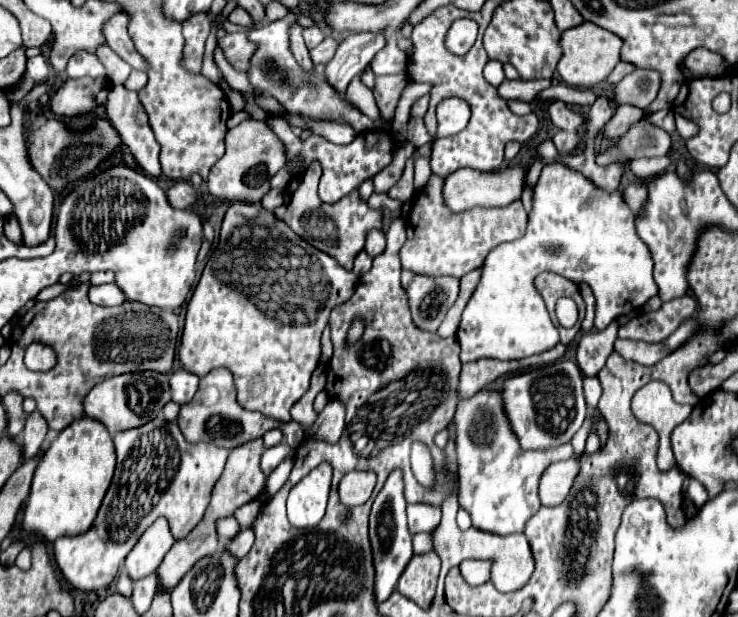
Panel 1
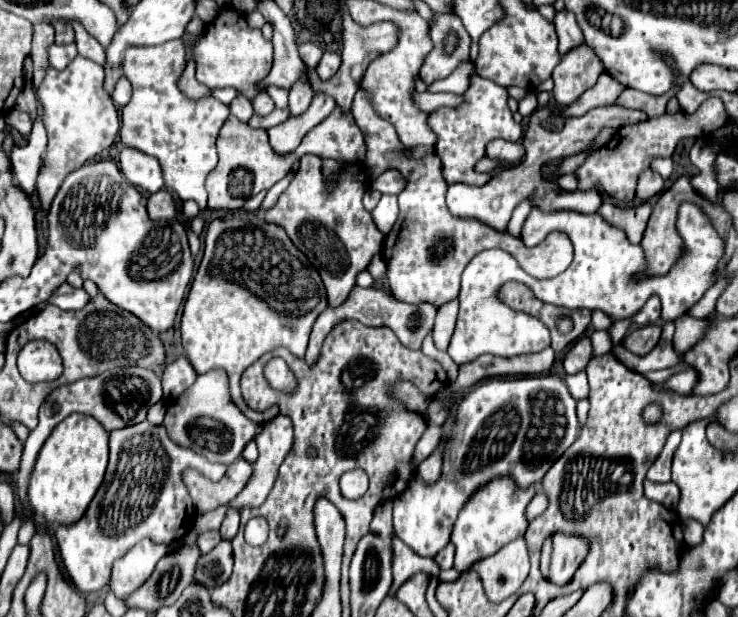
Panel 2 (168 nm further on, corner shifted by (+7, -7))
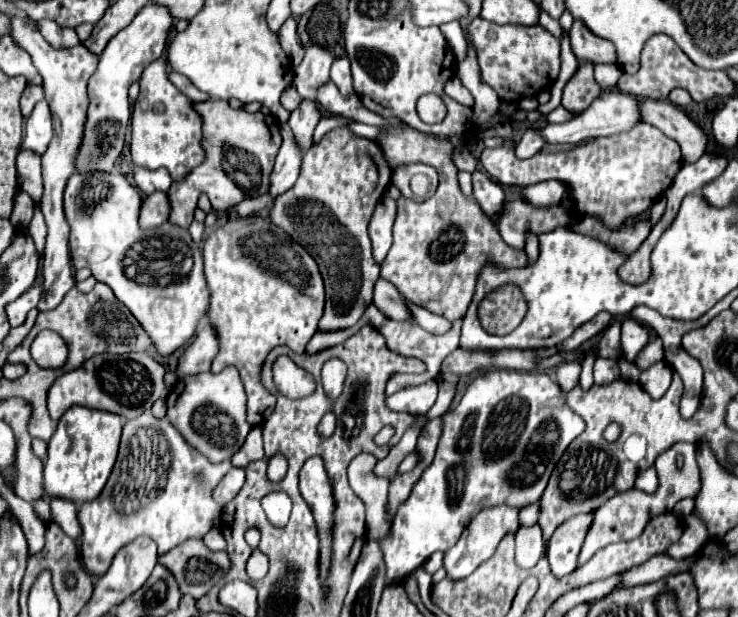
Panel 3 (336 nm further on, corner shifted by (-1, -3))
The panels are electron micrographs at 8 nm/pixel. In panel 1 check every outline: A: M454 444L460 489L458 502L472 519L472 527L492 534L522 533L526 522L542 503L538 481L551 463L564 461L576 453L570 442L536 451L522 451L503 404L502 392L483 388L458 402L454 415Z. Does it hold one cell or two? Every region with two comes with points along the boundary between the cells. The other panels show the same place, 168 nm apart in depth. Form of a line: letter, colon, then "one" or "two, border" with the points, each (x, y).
A: one

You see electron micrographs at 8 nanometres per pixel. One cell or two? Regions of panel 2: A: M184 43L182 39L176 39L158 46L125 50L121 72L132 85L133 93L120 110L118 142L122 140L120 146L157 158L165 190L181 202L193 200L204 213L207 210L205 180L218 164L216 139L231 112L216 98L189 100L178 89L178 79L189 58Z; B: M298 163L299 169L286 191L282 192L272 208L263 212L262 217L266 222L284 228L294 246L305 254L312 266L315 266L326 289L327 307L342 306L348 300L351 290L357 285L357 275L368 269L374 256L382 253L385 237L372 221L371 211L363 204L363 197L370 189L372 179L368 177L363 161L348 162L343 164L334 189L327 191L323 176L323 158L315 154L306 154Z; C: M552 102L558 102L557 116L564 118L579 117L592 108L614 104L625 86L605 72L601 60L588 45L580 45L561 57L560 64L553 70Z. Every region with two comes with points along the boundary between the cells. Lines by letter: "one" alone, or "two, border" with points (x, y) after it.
A: one
B: one
C: two, border (604, 70), (595, 81), (595, 84), (582, 95), (571, 103), (558, 108)

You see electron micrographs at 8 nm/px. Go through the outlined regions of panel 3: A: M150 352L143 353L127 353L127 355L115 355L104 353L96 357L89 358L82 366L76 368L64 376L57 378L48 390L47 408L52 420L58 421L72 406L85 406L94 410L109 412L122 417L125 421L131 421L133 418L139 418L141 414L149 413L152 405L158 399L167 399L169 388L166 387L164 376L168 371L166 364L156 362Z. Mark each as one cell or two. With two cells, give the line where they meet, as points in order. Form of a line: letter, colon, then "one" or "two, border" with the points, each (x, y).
A: one

